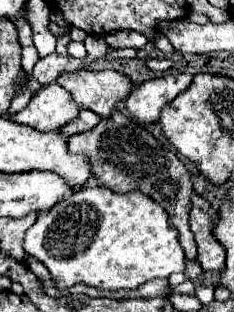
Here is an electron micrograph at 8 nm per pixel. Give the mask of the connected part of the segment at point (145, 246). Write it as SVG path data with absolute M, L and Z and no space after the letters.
M106 186L82 188L68 194L54 208L40 212L36 224L26 232L24 250L48 268L56 288L86 284L112 292L120 288L134 290L148 280L168 278L172 272L184 272L184 250L178 242L178 234L170 228L162 206L144 194L116 194Z

